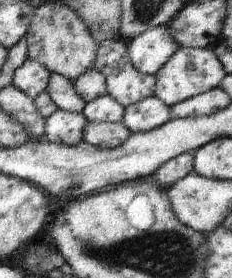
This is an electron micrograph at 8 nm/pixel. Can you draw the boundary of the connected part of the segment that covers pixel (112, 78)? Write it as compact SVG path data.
M116 39L99 43L94 69L105 78L107 94L124 108L154 97L156 78L136 70L130 62L126 42Z

